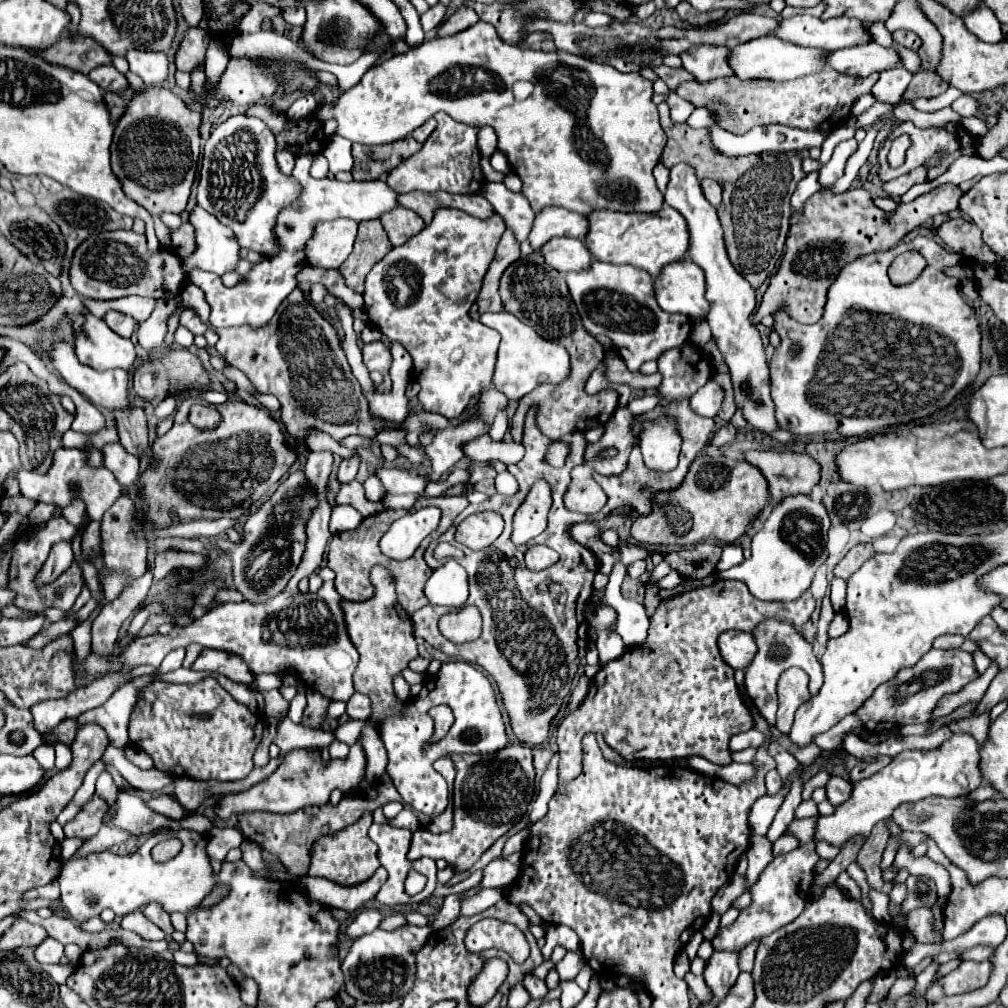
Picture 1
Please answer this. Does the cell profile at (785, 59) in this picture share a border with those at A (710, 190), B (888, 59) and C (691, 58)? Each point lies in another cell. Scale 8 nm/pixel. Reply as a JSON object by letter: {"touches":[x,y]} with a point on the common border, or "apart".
{"A":"apart","B":{"touches":[823,59]},"C":{"touches":[727,63]}}

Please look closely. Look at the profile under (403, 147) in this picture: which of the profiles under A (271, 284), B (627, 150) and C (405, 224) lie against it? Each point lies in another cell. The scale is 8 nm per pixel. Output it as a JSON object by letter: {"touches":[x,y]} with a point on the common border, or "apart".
{"A":{"touches":[366,180]},"B":{"touches":[380,144]},"C":"apart"}

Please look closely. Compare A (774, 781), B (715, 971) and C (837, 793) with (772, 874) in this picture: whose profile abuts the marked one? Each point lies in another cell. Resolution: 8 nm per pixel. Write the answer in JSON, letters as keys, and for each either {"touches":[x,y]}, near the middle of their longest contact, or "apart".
{"A":"apart","B":{"touches":[726,951]},"C":"apart"}

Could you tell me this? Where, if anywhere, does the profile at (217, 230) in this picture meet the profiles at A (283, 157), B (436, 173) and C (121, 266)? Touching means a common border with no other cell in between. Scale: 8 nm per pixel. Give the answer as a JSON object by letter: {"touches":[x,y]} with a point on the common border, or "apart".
{"A":"apart","B":"apart","C":{"touches":[182,268]}}

